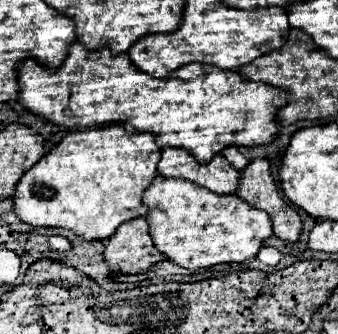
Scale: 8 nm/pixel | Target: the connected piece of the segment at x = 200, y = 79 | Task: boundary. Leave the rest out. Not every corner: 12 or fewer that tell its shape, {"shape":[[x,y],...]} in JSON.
{"shape":[[110,48],[26,58],[18,102],[64,128],[130,124],[206,164],[268,144],[284,90]]}

